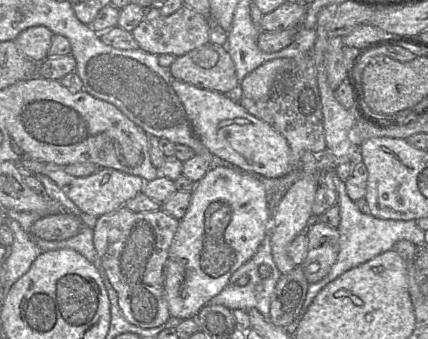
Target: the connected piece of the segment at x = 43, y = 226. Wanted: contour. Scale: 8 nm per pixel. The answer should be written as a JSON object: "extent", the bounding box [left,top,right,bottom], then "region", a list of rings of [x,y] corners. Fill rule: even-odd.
{"extent":[30,213,82,241],"region":[[[62,213],[42,217],[33,224],[30,234],[48,241],[61,241],[77,235],[82,225],[79,217]]]}

